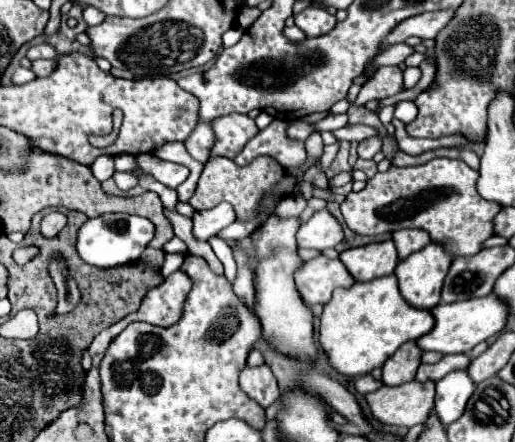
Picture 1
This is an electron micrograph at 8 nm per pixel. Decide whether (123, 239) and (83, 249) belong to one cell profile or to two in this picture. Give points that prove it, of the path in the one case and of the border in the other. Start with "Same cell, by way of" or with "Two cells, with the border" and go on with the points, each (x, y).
Same cell, by way of (103, 248)

